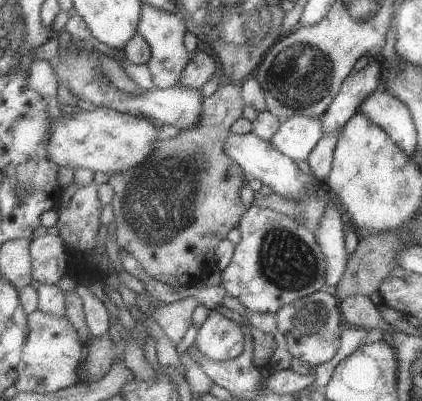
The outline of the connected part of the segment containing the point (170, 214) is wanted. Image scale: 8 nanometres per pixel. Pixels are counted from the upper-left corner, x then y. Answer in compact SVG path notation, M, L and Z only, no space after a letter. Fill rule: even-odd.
M230 83L227 86L220 86L214 94L206 97L204 112L201 121L199 124L197 124L197 126L187 131L180 131L180 134L175 138L164 137L161 141L158 141L156 143L156 150L154 151L154 154L143 165L137 166L129 171L120 171L113 174L109 184L112 185L114 191L116 192L112 204L114 205L116 215L115 229L118 235L118 243L121 248L134 255L134 257L141 264L144 272L153 277L153 279L162 281L164 284L170 285L171 287L193 287L201 284L205 275L219 271L220 267L219 262L217 261L216 251L219 249L219 246L225 242L225 240L228 240L229 232L240 227L242 219L251 208L245 208L243 198L241 198L243 188L249 186L249 175L243 169L243 166L241 166L237 160L234 160L226 152L226 142L234 133L233 129L235 124L241 118L244 118L244 113L247 106L246 99L244 98L243 84Z

